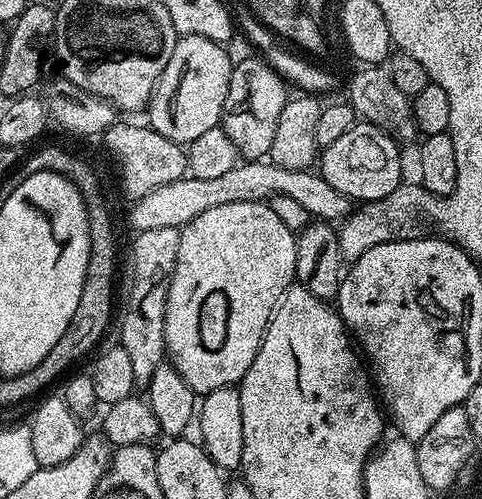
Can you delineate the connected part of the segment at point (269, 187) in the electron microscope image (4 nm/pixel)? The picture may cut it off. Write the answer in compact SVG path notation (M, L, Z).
M242 160L213 180L184 176L180 180L172 180L172 184L164 184L148 192L148 196L137 199L130 210L131 231L181 228L196 220L200 212L208 212L208 208L220 208L220 204L266 202L277 194L296 200L296 204L303 206L307 215L314 220L338 224L352 212L352 199L336 192L336 188L332 188L332 184L328 184L328 180L324 180L321 173L313 169L280 168L269 160Z

